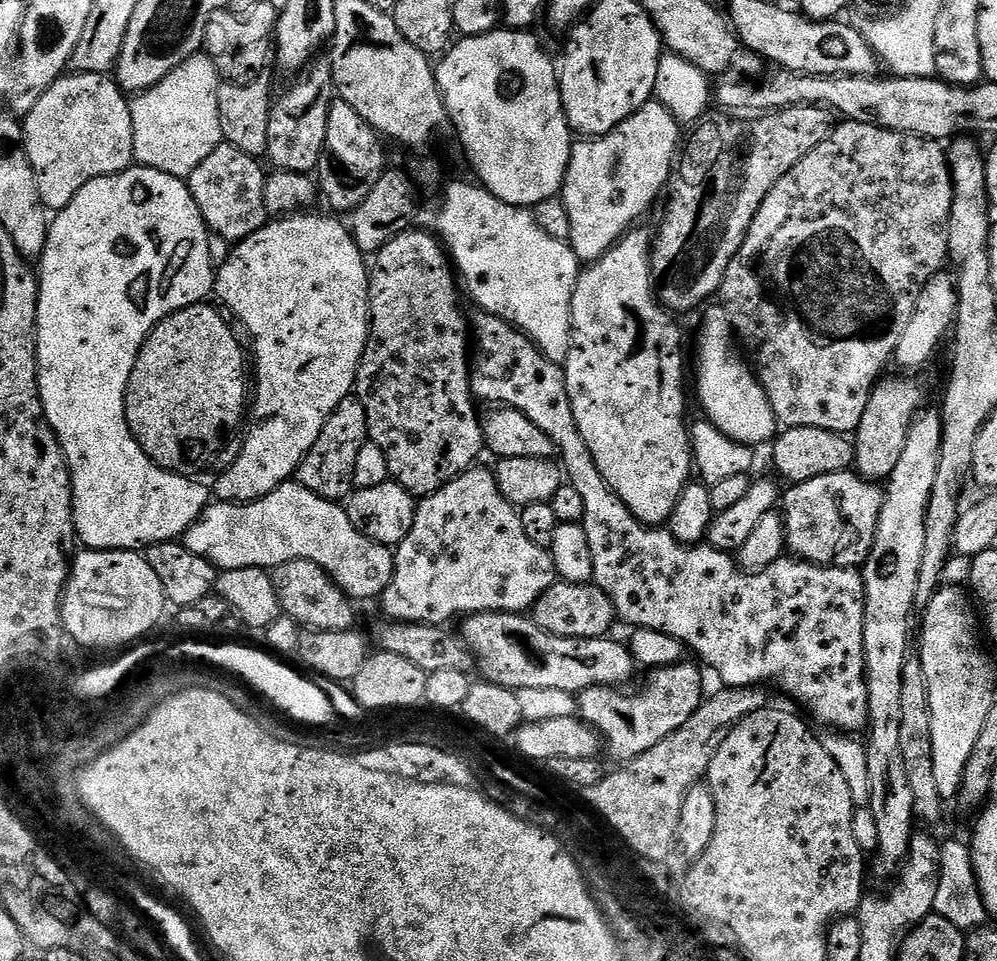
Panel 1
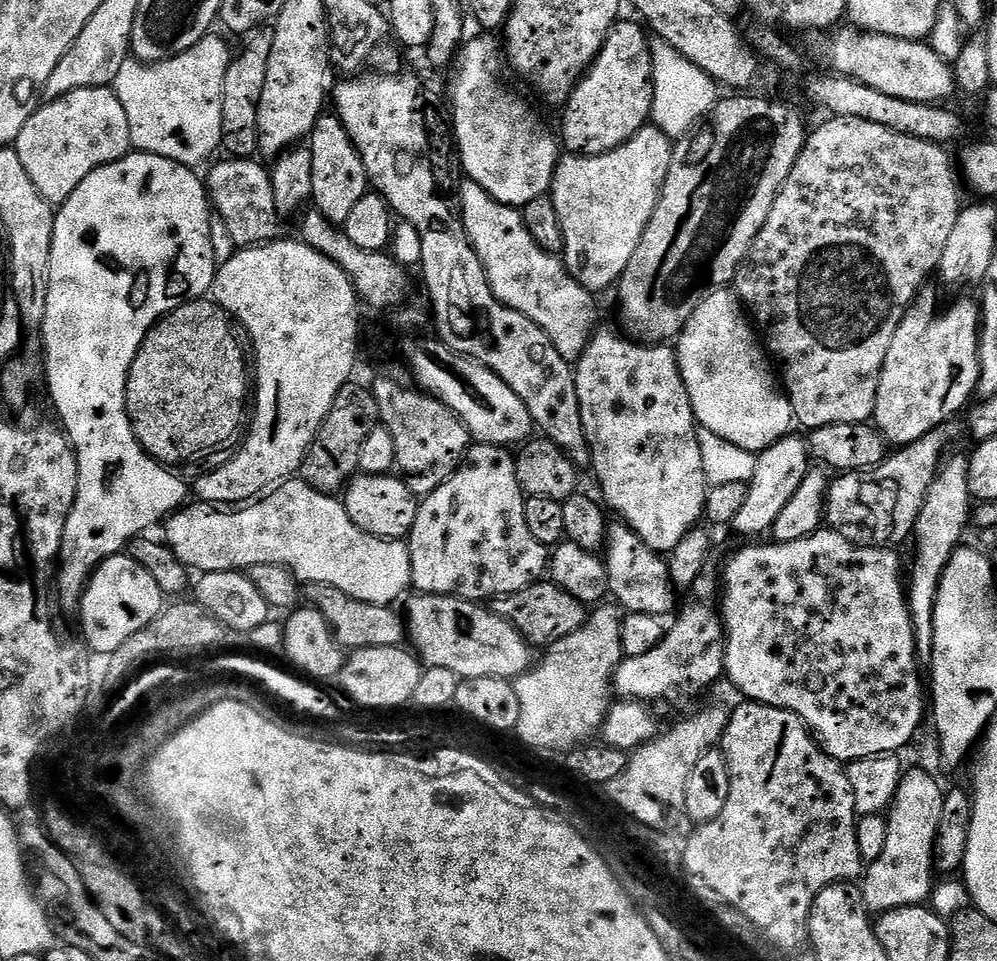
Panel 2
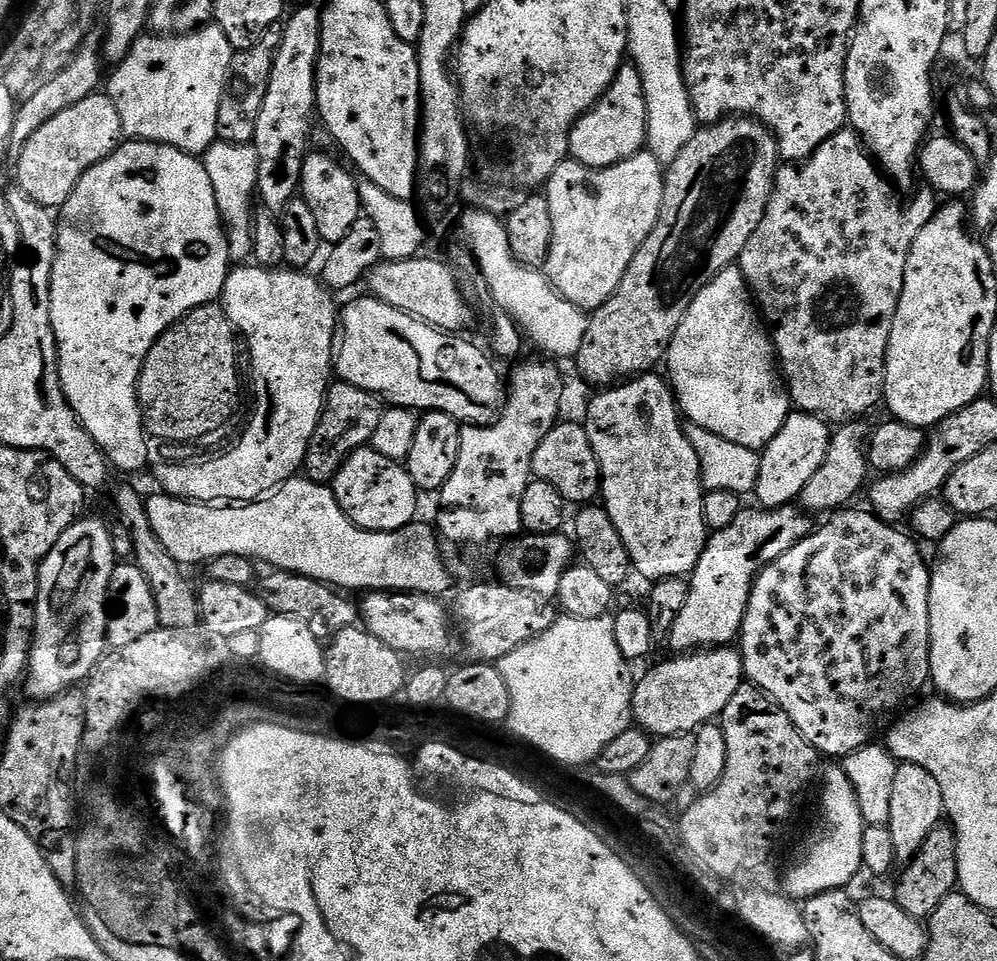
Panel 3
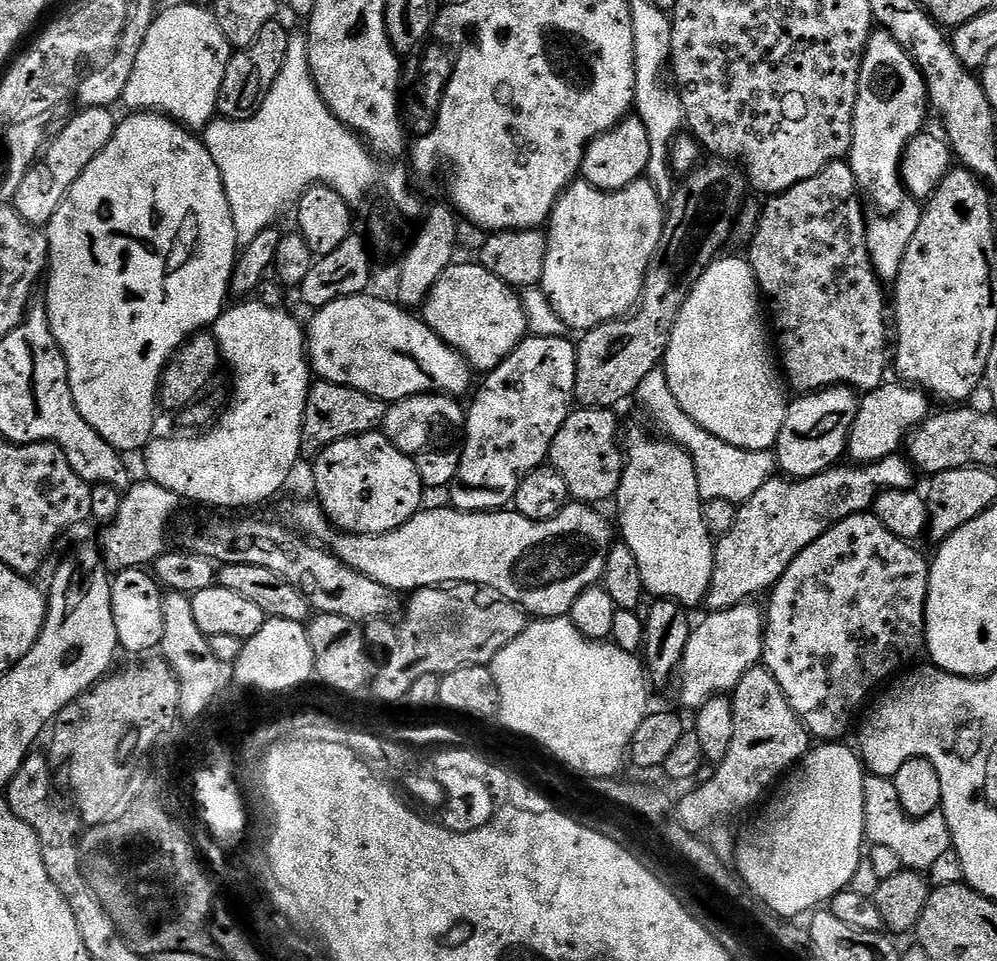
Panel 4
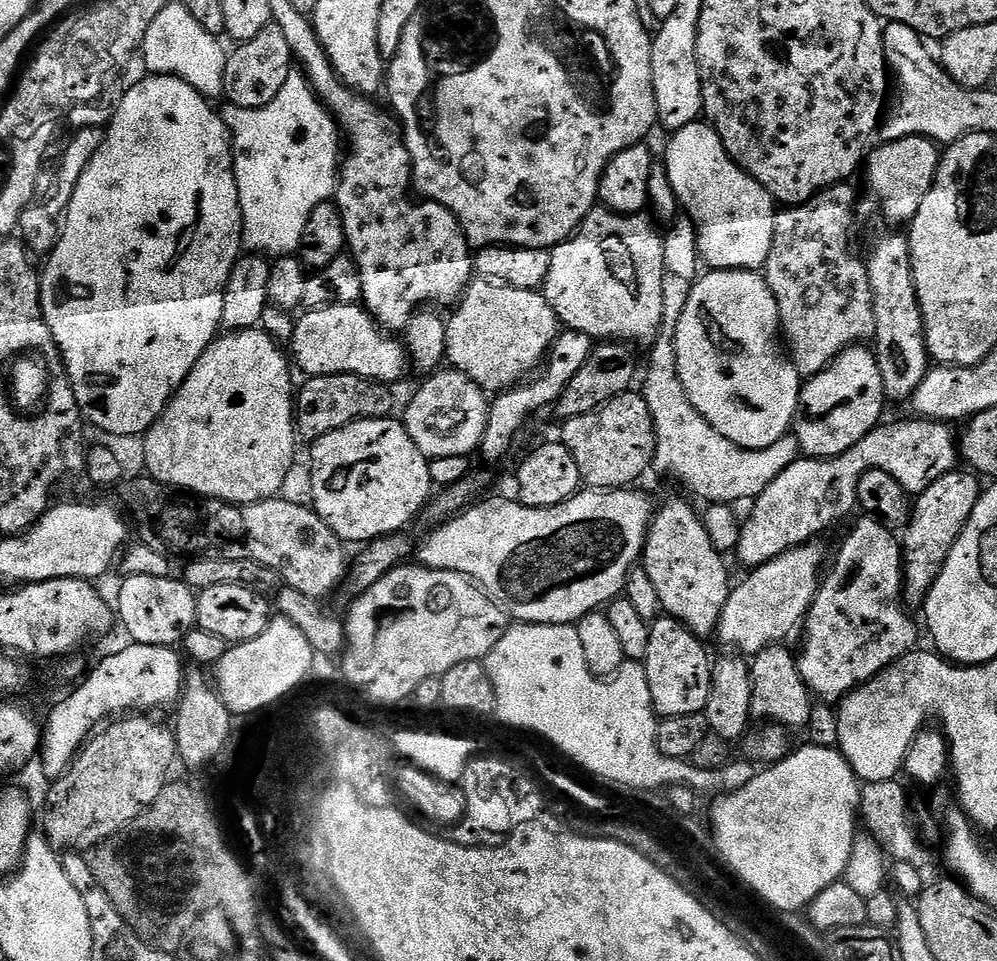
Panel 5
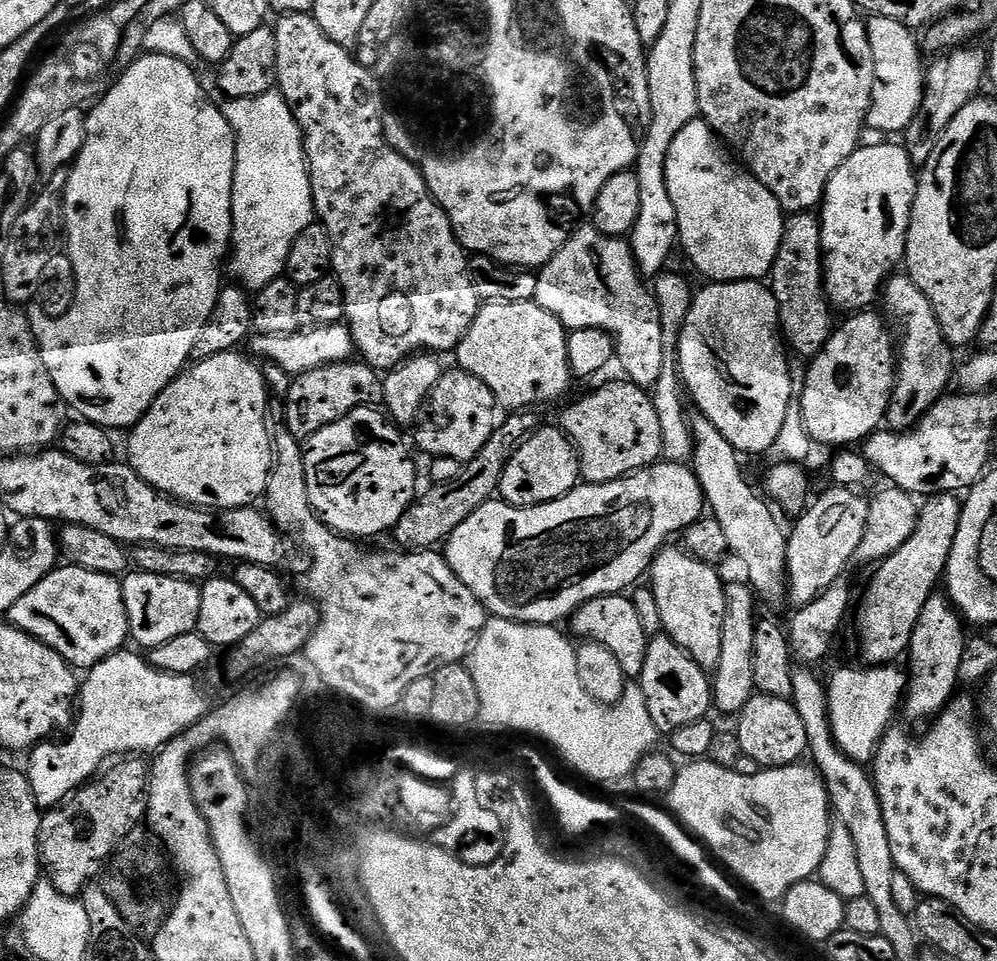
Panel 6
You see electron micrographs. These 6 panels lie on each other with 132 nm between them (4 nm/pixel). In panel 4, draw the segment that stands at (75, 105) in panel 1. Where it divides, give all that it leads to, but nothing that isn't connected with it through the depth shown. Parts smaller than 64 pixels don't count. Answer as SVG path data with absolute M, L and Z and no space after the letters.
M84 108L53 140L51 137L50 143L43 149L42 159L33 164L26 178L22 178L22 186L18 186L18 194L10 202L27 224L48 225L72 189L72 183L82 170L86 170L86 166L90 166L90 162L94 162L94 158L98 158L98 154L102 154L118 123L117 117L112 117L110 113L108 108Z

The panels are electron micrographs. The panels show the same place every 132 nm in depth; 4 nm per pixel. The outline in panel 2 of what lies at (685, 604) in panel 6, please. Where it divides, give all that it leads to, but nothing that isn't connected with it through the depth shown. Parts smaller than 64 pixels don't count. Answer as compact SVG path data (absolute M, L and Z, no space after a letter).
M602 328L589 340L586 350L574 364L578 402L580 403L580 413L582 414L582 426L586 434L588 449L592 452L590 468L591 471L596 471L596 480L600 483L601 490L604 491L604 498L602 497L603 503L609 509L612 507L620 515L617 517L627 524L628 527L632 528L634 534L650 550L667 554L674 550L674 546L678 546L678 542L682 542L682 538L686 538L686 534L691 528L697 527L701 523L704 514L704 500L708 496L709 482L704 477L704 471L702 470L702 450L698 450L698 438L696 437L698 425L696 423L696 415L692 413L692 407L690 406L690 394L686 394L686 386L682 382L682 374L676 361L676 354L671 347L664 344L637 342L631 338L623 340L622 337L615 336L610 329Z

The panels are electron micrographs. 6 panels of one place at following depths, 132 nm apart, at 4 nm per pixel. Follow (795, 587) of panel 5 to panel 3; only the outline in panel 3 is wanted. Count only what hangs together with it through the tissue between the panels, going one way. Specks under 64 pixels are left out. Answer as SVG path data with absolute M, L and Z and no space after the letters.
M735 647L710 648L677 655L656 664L632 689L632 719L649 737L683 736L723 716L730 698L745 683L744 663Z

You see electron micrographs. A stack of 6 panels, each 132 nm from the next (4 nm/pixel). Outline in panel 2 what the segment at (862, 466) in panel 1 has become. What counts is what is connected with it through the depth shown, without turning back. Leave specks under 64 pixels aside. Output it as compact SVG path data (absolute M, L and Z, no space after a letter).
M921 291L915 304L902 318L898 330L894 330L894 342L890 342L890 350L886 350L886 362L880 371L874 427L892 446L918 442L918 438L951 421L955 412L963 413L969 407L968 399L973 399L980 377L978 342L981 309L973 301L972 305L968 300L960 300L950 305L941 316L936 316L936 296L928 291Z

